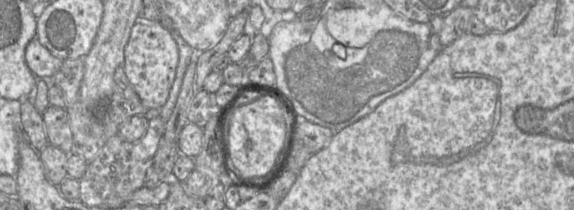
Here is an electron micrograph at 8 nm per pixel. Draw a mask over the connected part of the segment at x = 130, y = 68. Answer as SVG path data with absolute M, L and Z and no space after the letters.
M137 21L124 50L123 68L127 79L149 112L159 112L166 103L178 65L178 47L171 32L160 22Z

